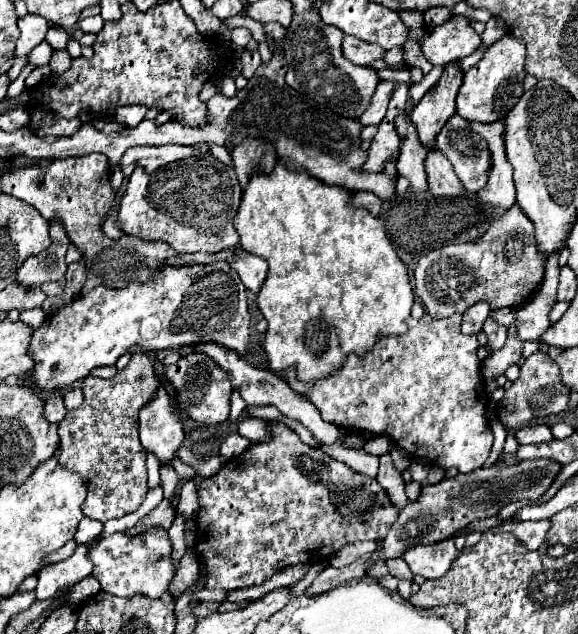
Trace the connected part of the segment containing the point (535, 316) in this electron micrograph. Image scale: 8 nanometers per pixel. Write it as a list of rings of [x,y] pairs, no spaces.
[[[556,252],[556,256],[550,256],[546,260],[542,286],[532,294],[532,298],[526,304],[516,308],[516,332],[520,340],[538,340],[550,326],[548,314],[556,304],[558,288],[558,258],[560,254]]]

